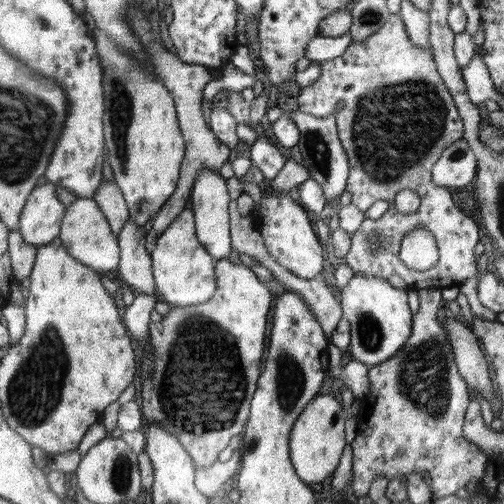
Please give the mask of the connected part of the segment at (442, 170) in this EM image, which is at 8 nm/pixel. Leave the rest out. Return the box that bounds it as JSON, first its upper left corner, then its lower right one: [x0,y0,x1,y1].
[432,138,478,190]

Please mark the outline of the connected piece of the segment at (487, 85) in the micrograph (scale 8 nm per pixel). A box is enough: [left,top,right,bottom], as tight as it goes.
[462,52,502,104]

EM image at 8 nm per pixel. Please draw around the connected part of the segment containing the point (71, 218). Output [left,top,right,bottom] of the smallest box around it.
[59,197,120,274]

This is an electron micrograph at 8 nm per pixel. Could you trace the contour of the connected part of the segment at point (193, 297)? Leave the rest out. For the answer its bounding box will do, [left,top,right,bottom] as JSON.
[151,209,216,307]

